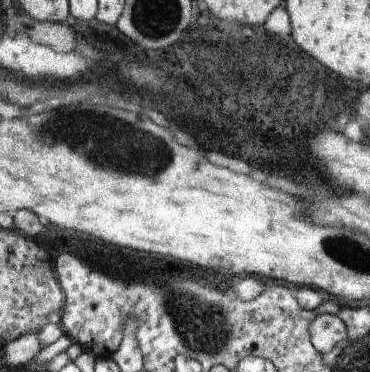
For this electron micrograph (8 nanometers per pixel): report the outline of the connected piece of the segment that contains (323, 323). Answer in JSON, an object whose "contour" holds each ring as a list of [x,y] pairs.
{"contour":[[[328,313],[314,318],[309,324],[309,341],[322,353],[328,352],[345,337],[345,323]]]}

